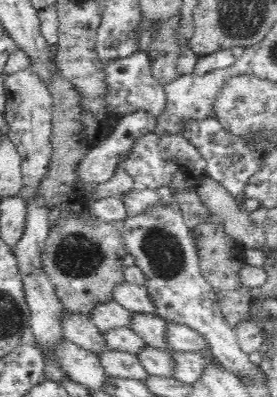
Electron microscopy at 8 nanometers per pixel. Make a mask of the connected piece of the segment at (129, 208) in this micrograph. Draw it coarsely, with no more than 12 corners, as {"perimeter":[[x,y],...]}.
{"perimeter":[[168,185],[137,187],[120,194],[127,216],[157,203],[175,205]]}

